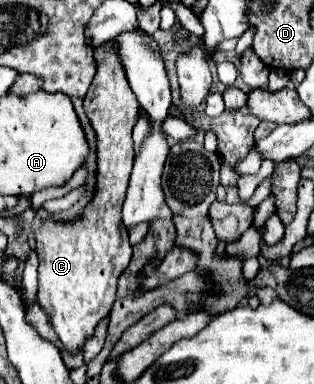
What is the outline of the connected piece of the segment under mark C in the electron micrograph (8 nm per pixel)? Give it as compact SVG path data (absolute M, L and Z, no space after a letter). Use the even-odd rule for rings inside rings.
M106 42L94 48L94 58L98 62L98 72L84 98L84 108L98 136L96 196L78 222L44 222L44 226L36 232L36 252L40 258L38 304L48 314L58 340L68 352L80 352L98 322L110 314L116 300L118 278L132 258L128 230L122 226L120 212L134 164L132 128L138 122L140 104L130 90L116 46Z

